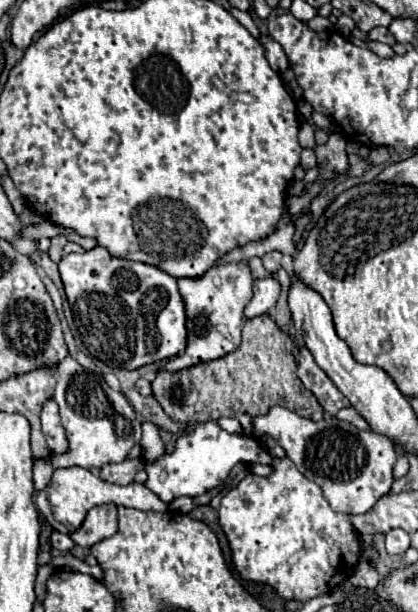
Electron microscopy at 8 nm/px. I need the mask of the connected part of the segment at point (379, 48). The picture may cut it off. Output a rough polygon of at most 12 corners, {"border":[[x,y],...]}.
{"border":[[363,42],[383,58],[391,58],[395,52],[383,42]]}

